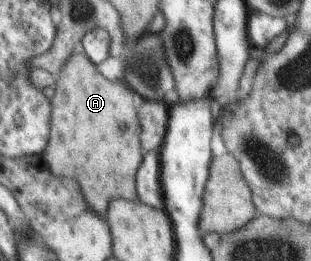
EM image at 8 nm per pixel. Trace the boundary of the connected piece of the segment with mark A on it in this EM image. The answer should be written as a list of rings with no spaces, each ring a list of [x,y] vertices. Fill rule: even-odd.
[[[73,52],[63,66],[56,81],[55,97],[51,99],[51,139],[43,153],[55,175],[75,175],[87,193],[87,203],[91,209],[105,216],[110,201],[123,197],[133,201],[138,197],[136,179],[144,153],[142,146],[142,122],[137,109],[141,95],[123,80],[111,81],[99,71],[99,67],[86,54]]]

